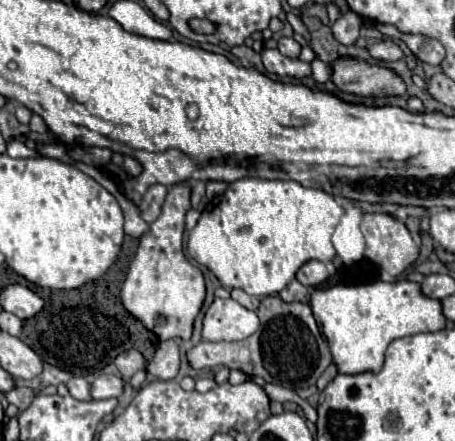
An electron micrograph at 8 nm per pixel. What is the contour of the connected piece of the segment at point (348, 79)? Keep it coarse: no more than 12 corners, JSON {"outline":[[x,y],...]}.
{"outline":[[360,59],[336,61],[332,79],[358,95],[400,95],[394,71]]}

